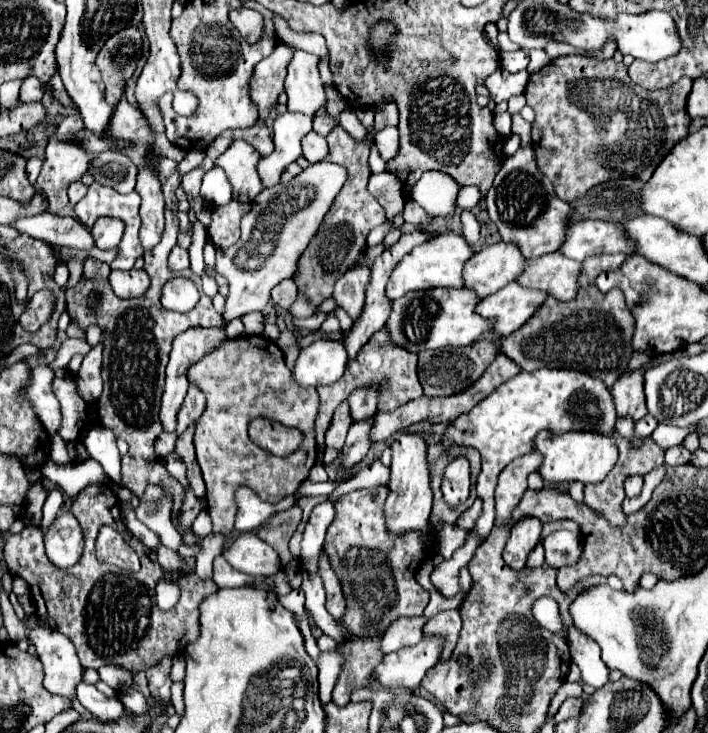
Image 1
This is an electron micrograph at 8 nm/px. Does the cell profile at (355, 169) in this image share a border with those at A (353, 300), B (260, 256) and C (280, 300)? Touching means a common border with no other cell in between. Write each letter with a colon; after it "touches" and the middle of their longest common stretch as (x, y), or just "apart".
A: touches (343, 272)
B: touches (328, 209)
C: touches (296, 284)

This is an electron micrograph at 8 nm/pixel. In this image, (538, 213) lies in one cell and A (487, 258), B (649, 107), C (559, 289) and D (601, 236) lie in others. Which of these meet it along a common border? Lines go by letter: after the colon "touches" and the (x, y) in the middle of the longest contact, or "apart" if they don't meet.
A: touches (515, 245)
B: touches (546, 176)
C: touches (543, 254)
D: touches (562, 238)

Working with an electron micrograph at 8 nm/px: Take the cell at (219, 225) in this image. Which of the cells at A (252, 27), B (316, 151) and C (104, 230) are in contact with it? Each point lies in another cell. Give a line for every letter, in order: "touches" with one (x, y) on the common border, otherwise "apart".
A: apart
B: apart
C: apart

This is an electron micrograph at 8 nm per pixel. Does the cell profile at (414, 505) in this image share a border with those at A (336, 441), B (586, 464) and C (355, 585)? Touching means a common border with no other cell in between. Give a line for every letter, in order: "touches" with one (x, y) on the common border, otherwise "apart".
A: apart
B: apart
C: touches (408, 531)

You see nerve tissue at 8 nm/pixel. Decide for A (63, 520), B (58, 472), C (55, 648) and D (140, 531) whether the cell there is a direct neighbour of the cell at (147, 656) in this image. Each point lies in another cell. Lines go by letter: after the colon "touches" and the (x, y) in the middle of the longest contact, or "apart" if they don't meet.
A: touches (83, 546)
B: touches (87, 486)
C: touches (73, 645)
D: touches (148, 547)

